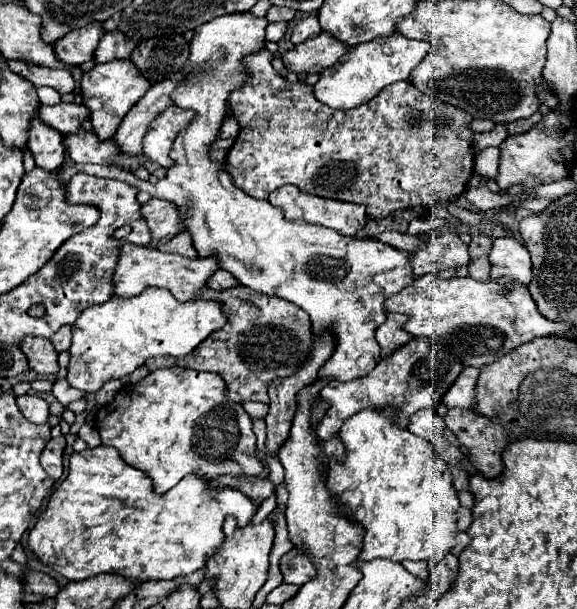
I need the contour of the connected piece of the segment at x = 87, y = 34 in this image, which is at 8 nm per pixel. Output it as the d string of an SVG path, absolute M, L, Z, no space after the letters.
M92 22L86 28L78 28L74 32L68 32L62 40L54 44L58 60L66 64L84 64L94 58L94 50L98 42L104 36L102 22Z

